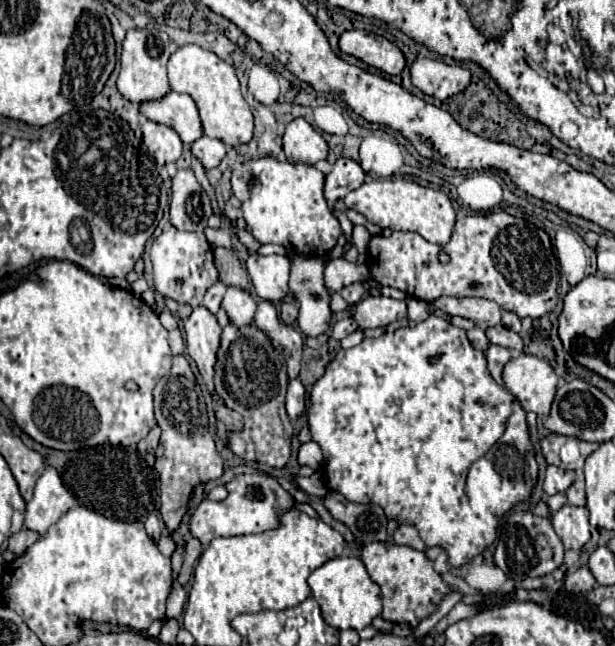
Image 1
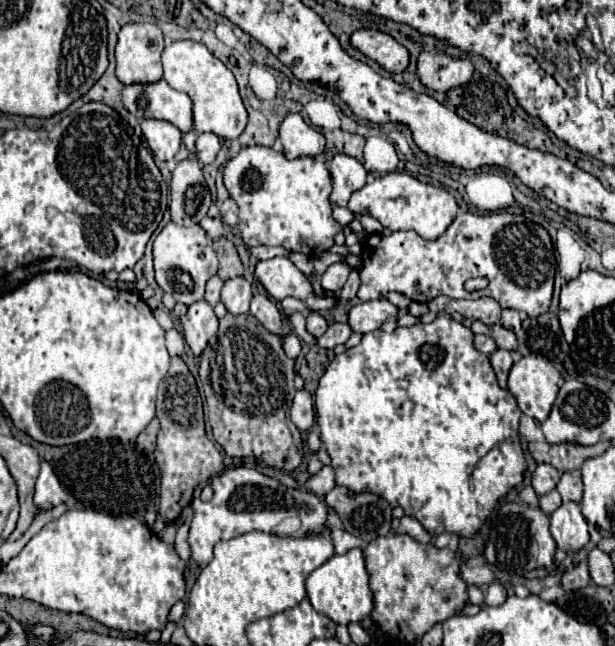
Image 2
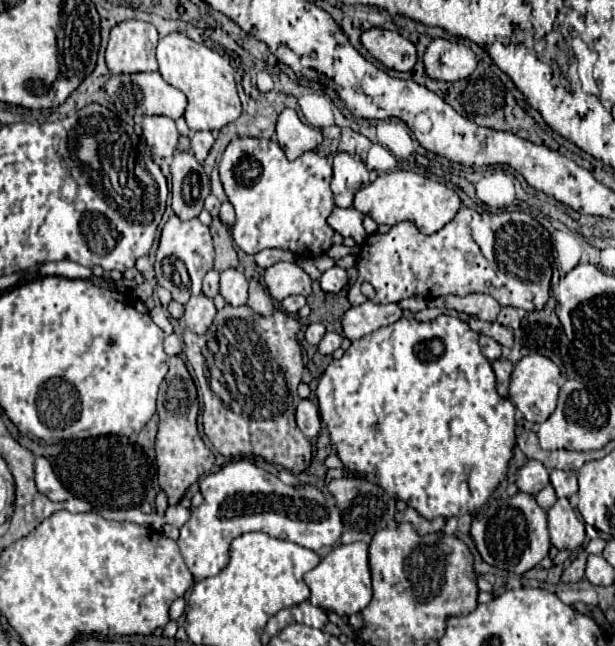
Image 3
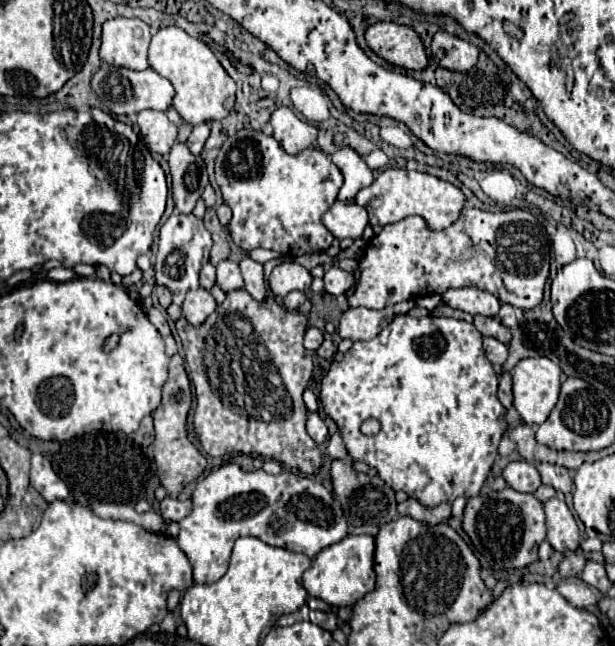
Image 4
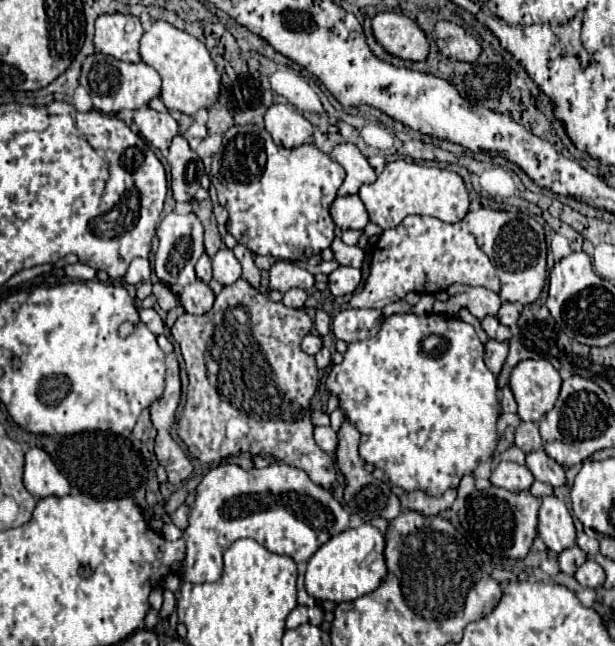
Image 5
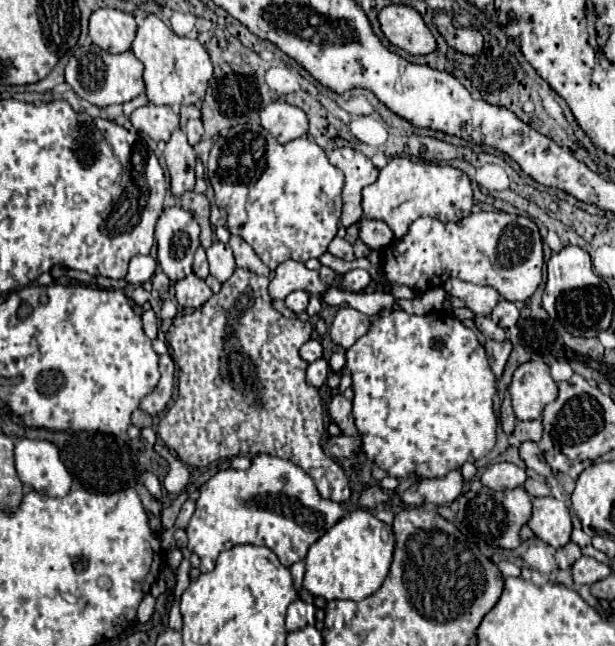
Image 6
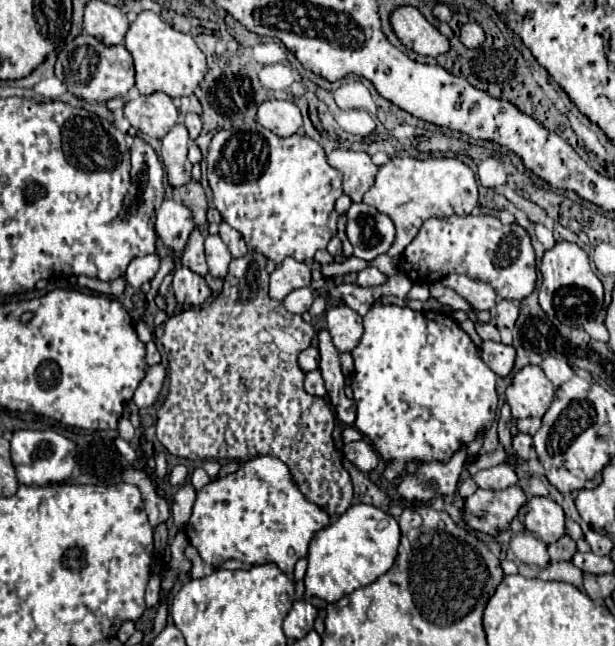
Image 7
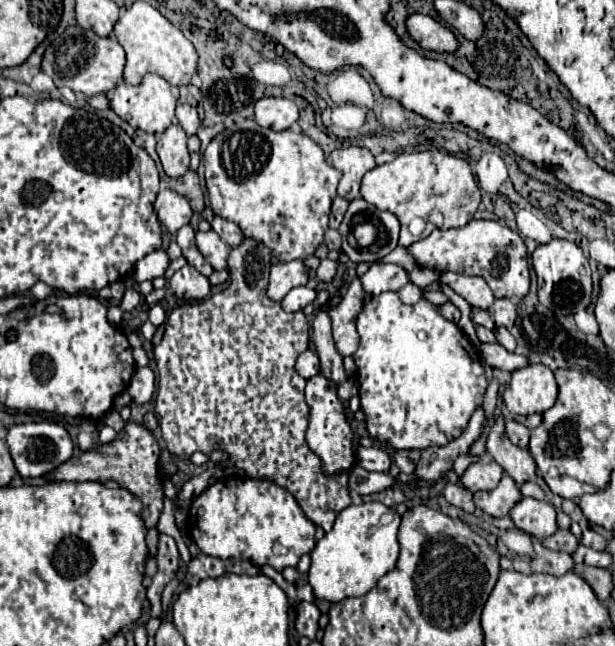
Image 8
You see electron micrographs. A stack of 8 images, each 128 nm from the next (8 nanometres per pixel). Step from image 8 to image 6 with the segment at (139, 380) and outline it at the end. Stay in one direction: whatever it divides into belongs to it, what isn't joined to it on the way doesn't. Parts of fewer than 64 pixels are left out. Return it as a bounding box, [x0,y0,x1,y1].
[140,354,174,416]

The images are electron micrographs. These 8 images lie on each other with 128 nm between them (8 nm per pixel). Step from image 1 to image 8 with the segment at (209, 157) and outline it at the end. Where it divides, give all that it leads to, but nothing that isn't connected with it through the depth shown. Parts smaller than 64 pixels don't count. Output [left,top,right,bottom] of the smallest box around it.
[176,104,200,136]

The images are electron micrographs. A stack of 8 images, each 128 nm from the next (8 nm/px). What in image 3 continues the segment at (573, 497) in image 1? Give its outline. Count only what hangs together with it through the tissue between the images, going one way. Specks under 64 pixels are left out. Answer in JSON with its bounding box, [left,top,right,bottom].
[550,470,578,498]

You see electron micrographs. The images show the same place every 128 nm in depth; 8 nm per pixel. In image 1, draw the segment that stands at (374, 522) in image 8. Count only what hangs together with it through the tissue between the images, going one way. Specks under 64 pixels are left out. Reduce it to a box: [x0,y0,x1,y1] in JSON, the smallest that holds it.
[308,558,382,630]

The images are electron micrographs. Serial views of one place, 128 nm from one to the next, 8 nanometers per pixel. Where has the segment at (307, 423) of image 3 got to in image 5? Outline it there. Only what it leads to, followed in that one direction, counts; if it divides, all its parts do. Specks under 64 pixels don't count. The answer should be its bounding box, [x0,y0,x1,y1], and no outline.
[314,426,338,452]

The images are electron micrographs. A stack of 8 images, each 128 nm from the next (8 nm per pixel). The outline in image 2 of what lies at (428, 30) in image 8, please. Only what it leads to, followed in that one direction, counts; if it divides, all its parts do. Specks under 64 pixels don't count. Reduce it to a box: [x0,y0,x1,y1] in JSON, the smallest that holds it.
[350,30,408,74]

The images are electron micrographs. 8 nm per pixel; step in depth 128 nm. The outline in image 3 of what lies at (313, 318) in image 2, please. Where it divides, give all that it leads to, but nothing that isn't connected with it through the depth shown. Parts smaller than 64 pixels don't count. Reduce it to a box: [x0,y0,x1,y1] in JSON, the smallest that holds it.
[306,324,326,346]

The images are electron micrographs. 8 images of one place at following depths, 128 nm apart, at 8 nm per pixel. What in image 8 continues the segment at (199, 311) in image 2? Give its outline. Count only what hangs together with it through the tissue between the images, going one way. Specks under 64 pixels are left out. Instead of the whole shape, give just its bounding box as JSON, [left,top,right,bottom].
[170,264,210,300]

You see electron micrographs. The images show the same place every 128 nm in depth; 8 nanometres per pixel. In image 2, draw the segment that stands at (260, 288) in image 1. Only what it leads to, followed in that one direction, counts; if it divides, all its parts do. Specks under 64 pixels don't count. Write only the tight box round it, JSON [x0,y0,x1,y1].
[254,258,339,310]

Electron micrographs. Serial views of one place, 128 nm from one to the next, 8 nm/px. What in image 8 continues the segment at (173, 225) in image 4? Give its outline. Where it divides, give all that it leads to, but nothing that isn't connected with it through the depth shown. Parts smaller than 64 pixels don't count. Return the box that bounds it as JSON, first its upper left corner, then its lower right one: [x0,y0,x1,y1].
[154,190,192,236]

